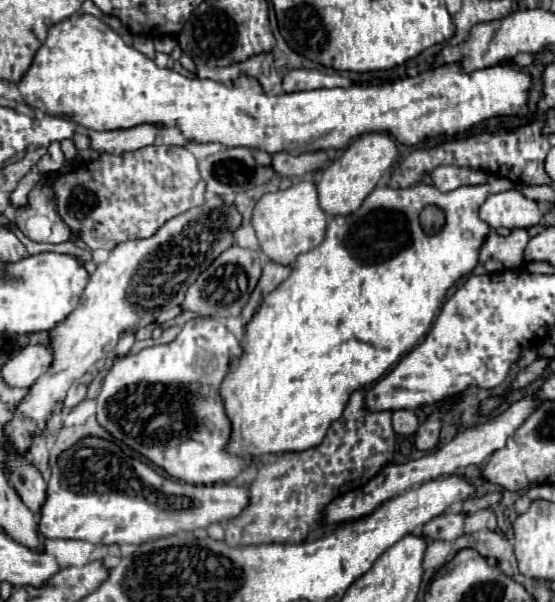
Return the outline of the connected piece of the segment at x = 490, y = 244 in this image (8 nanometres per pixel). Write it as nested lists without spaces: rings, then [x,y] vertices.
[[[516,228],[508,236],[498,236],[496,232],[492,232],[480,250],[480,262],[494,258],[502,262],[504,268],[518,270],[520,266],[524,266],[522,254],[528,240],[530,240],[530,234],[526,228]]]

